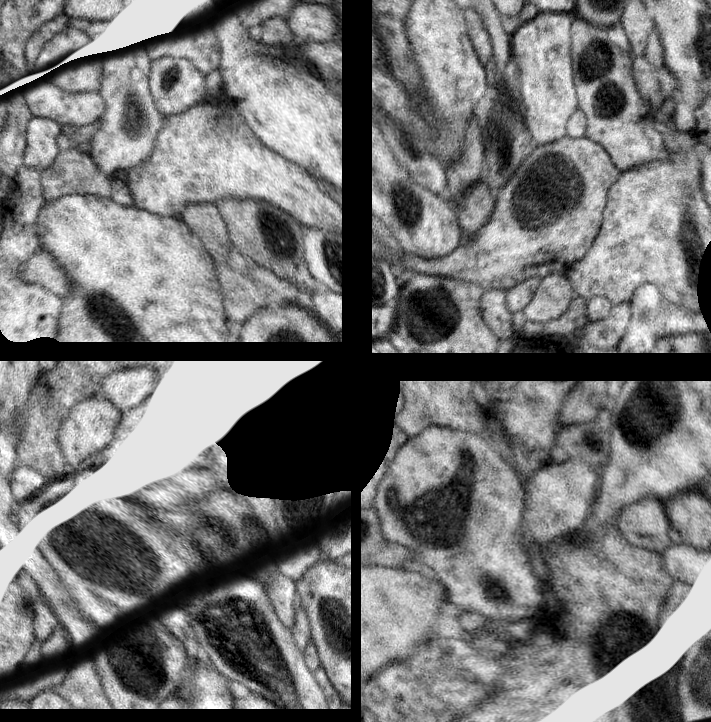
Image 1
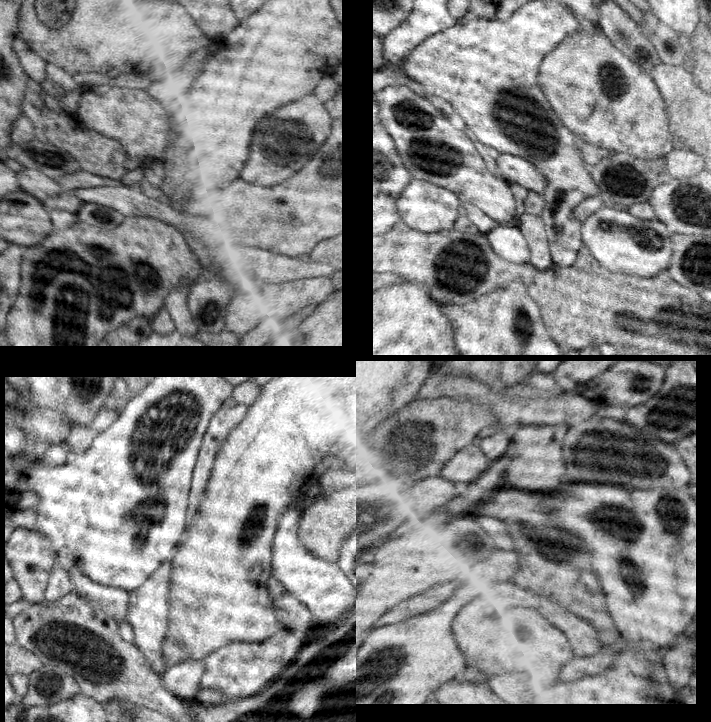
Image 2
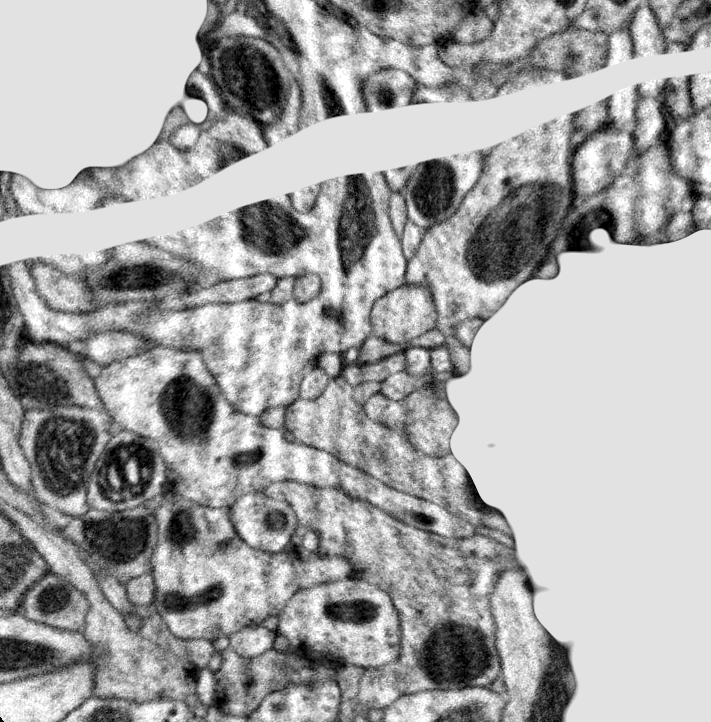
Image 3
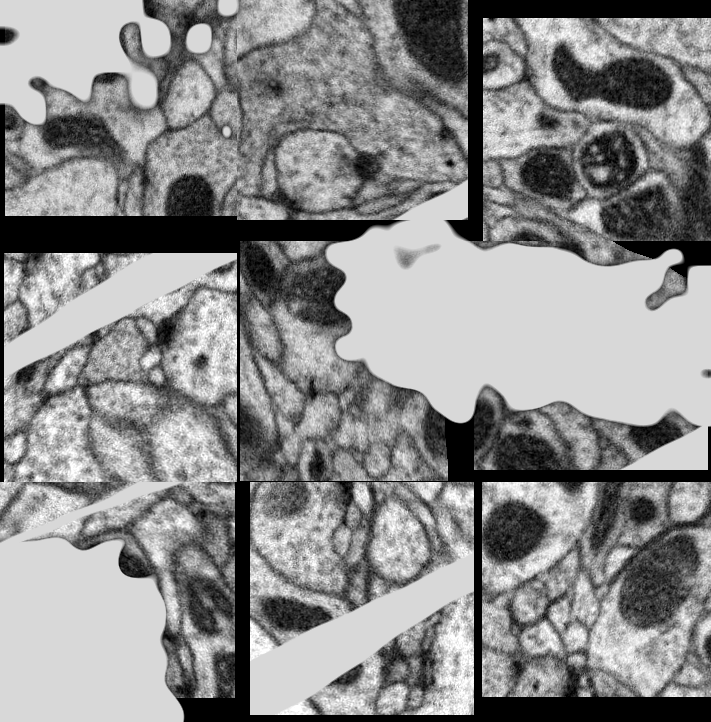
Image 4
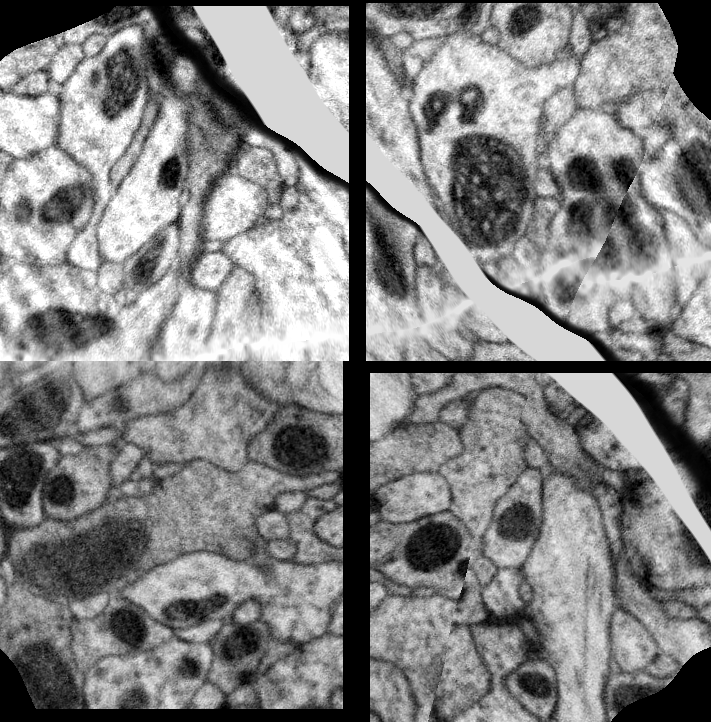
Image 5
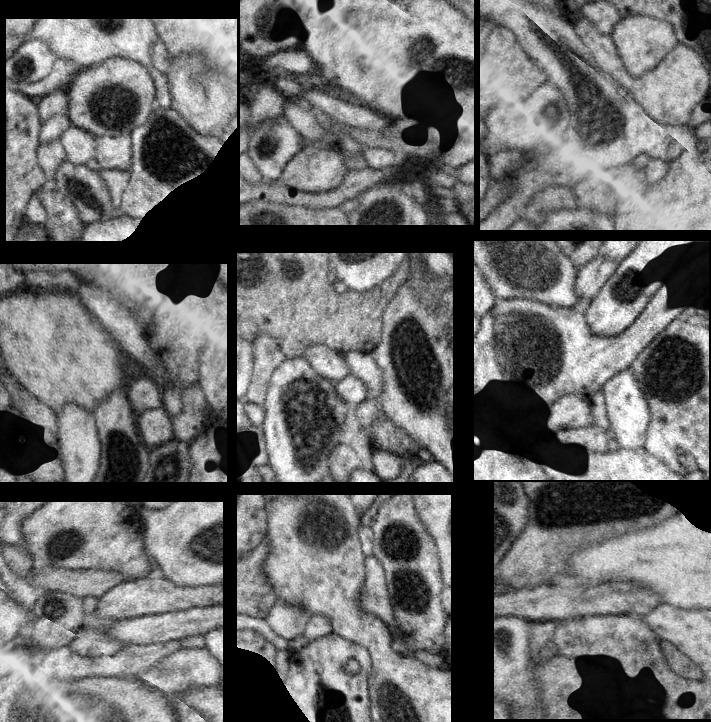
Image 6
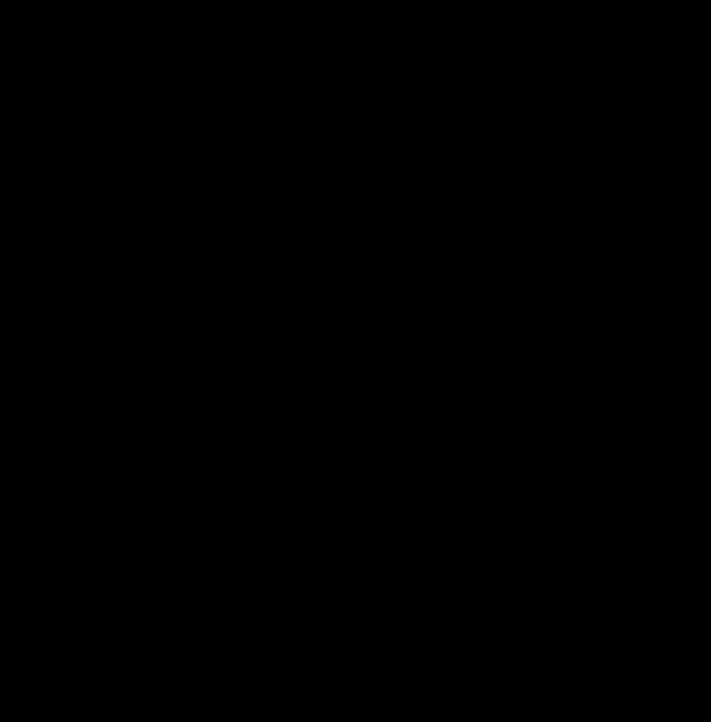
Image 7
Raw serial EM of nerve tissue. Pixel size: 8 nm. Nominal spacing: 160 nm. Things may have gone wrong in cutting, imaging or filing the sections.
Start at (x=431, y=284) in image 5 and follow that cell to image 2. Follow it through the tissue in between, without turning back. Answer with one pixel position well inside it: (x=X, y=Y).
(x=253, y=341)

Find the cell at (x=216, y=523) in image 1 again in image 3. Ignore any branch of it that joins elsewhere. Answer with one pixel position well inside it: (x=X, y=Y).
(x=584, y=53)

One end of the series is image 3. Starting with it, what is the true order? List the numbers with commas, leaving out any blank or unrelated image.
3, 4, 1, 6, 2, 5

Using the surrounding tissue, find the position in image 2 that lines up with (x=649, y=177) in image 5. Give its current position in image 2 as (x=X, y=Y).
(x=11, y=311)

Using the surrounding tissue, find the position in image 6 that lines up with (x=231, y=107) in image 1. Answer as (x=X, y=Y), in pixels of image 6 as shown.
(x=495, y=158)

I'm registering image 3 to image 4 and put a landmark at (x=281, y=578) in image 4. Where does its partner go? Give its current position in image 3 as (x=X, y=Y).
(x=378, y=444)

